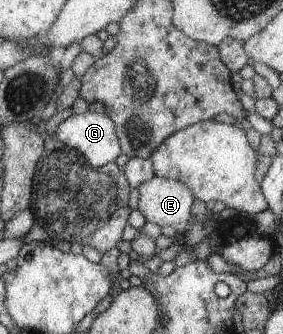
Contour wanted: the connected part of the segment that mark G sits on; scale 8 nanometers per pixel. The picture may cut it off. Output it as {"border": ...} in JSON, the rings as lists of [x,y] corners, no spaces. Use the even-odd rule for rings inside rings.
{"border":[[[87,110],[63,120],[54,133],[57,140],[84,154],[89,165],[97,169],[115,162],[119,153],[124,153],[115,135],[115,125],[107,114]]]}

